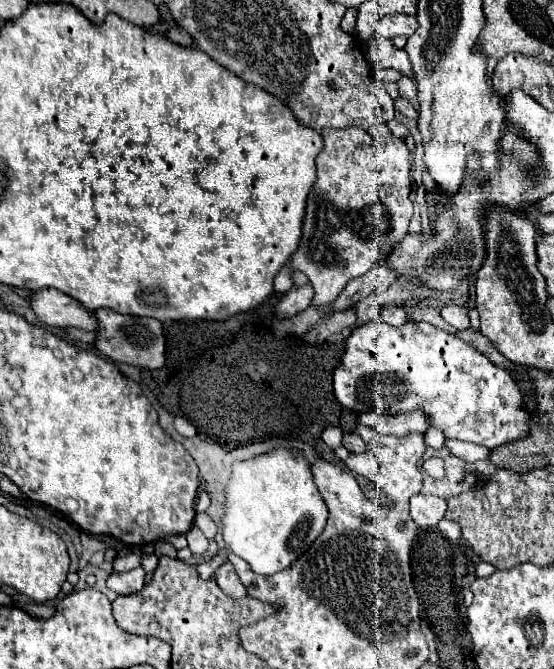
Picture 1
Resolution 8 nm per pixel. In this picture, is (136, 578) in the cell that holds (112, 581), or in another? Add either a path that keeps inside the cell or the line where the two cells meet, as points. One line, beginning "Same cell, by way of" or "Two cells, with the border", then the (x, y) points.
Same cell, by way of (124, 581)

